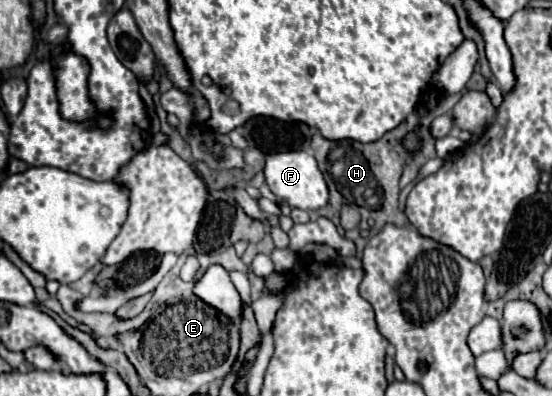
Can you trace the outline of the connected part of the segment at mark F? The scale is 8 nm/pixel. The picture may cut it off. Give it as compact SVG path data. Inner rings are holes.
M288 151L288 153L268 155L264 175L266 175L266 183L268 183L270 191L278 199L286 201L290 207L310 211L310 209L320 209L328 203L330 193L328 193L328 185L324 181L324 175L318 169L316 159L306 151Z

